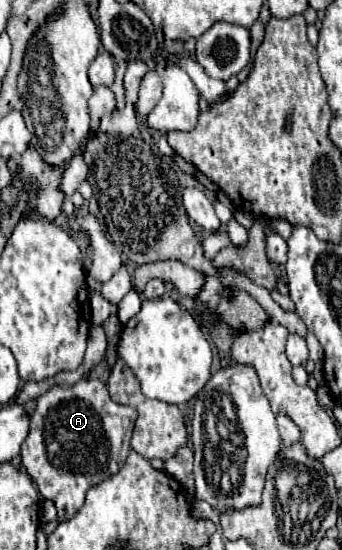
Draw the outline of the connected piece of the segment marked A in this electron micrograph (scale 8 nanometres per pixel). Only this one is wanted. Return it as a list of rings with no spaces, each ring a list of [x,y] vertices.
[[[82,379],[70,389],[52,387],[48,393],[38,397],[38,407],[30,421],[30,433],[22,443],[22,465],[28,471],[30,479],[36,483],[40,495],[44,499],[54,501],[58,509],[58,521],[72,519],[76,511],[84,503],[84,495],[90,487],[106,481],[126,463],[130,451],[130,435],[134,429],[134,409],[126,405],[118,405],[110,399],[106,385],[98,379]]]

